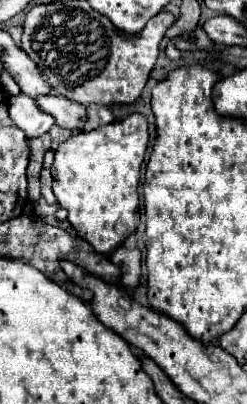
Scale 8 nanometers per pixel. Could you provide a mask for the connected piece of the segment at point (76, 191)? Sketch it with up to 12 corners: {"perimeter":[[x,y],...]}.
{"perimeter":[[140,113],[58,145],[53,193],[98,253],[138,227]]}

